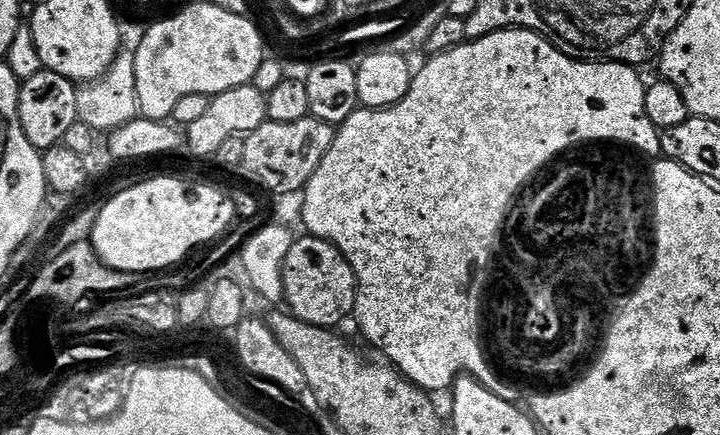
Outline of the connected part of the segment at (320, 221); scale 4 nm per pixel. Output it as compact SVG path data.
M502 28L499 32L489 32L486 36L469 39L465 43L457 44L454 48L449 48L446 52L433 55L431 59L432 61L421 72L419 69L413 75L412 84L408 87L408 93L394 107L358 110L354 114L350 114L350 118L346 118L346 122L336 128L334 146L330 146L330 154L326 154L326 158L322 158L322 166L318 166L318 170L314 170L310 182L302 189L302 197L304 196L304 224L309 228L307 231L319 238L319 240L329 240L354 270L358 289L354 320L356 316L357 322L360 323L361 334L385 356L381 357L389 365L394 366L397 372L402 373L407 380L412 381L413 384L418 385L419 388L424 389L429 394L437 394L436 392L444 391L444 393L447 393L455 385L457 378L462 375L484 376L484 360L480 360L480 348L476 348L476 304L472 297L472 275L474 274L474 266L483 256L488 254L488 248L492 248L492 240L496 240L496 228L500 228L500 216L504 216L504 208L508 205L508 196L512 196L512 192L516 192L516 188L520 188L520 180L524 180L524 176L528 176L528 172L532 172L532 168L536 168L536 164L544 164L544 160L548 160L548 156L552 156L552 152L560 152L560 148L564 148L564 144L568 144L572 140L588 140L588 136L616 136L616 140L632 140L632 144L640 144L640 148L648 148L648 152L661 152L661 129L656 128L654 122L650 122L650 118L646 114L646 84L645 81L640 81L640 76L636 73L639 71L633 65L593 62L587 58L567 56L565 52L554 47L550 41L539 36L537 32L528 31L527 28Z

